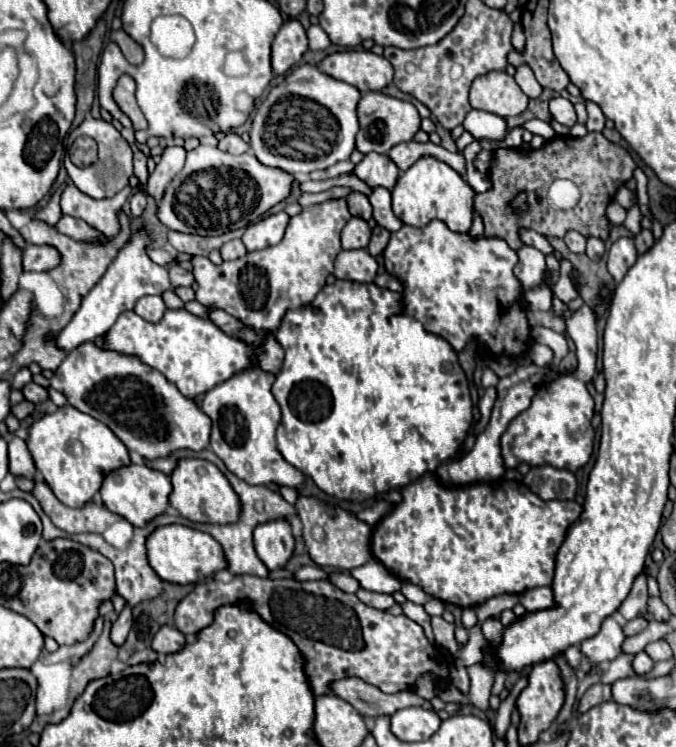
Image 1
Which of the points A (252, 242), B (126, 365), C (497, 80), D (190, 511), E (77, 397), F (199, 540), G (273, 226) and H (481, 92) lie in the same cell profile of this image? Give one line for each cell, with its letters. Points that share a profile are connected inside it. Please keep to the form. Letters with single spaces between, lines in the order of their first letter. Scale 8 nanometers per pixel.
A G
B E
C H
D
F

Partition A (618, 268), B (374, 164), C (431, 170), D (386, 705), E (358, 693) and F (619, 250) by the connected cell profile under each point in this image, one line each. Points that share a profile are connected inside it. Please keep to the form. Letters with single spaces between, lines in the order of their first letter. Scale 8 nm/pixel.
A F
B
C
D E

